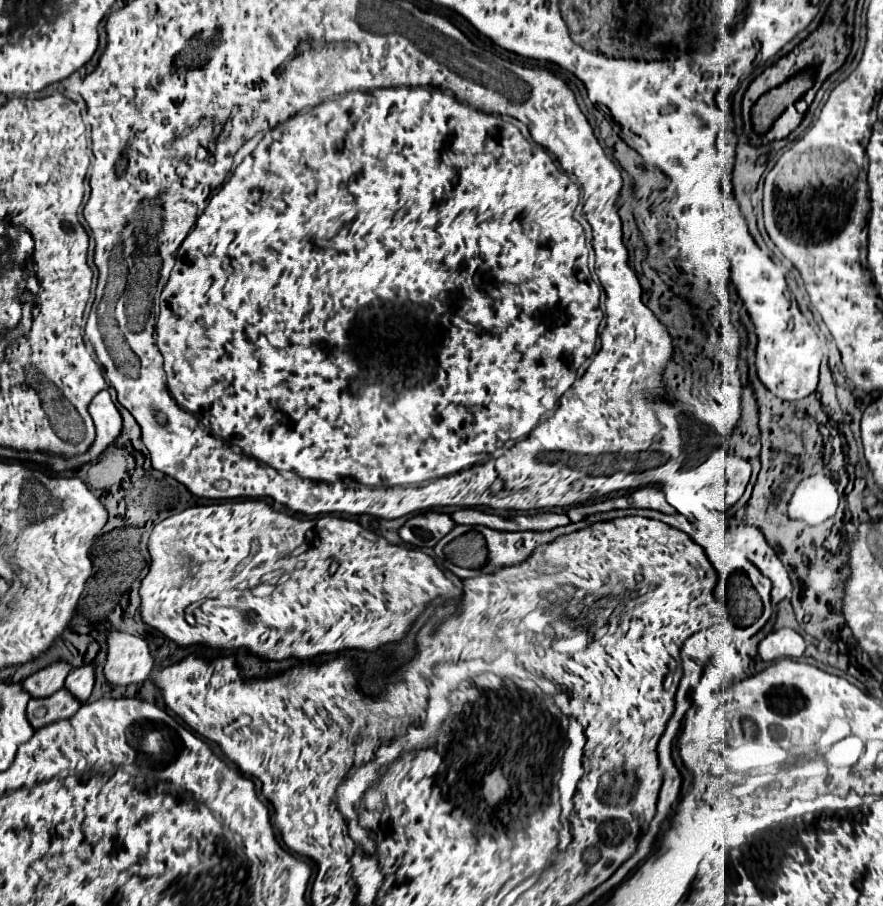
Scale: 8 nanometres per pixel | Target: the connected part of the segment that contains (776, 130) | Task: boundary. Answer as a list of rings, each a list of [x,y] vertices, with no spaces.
[[[782,113],[782,115],[776,119],[776,123],[772,125],[772,129],[766,133],[766,143],[786,137],[792,129],[798,127],[800,119],[802,119],[802,117],[800,117],[798,113]]]

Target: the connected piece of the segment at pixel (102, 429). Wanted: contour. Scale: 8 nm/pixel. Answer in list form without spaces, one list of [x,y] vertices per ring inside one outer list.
[[[108,391],[98,393],[98,397],[94,397],[88,409],[96,425],[96,441],[94,441],[94,449],[82,455],[82,465],[96,461],[108,447],[112,447],[118,441],[122,433],[122,415],[112,403]]]

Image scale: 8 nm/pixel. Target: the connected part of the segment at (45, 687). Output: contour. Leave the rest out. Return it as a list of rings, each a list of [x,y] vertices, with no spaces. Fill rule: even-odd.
[[[56,661],[40,671],[36,671],[34,675],[30,675],[24,681],[24,689],[32,695],[32,697],[46,697],[56,693],[58,689],[64,687],[64,679],[66,675],[72,671],[72,665],[66,661]]]

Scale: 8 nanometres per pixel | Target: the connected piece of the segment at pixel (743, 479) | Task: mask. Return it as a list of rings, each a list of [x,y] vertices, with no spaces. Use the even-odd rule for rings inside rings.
[[[728,453],[724,459],[724,483],[728,483],[728,507],[740,499],[748,479],[750,479],[750,463],[738,455]],[[730,493],[738,493],[738,495],[730,495]]]

